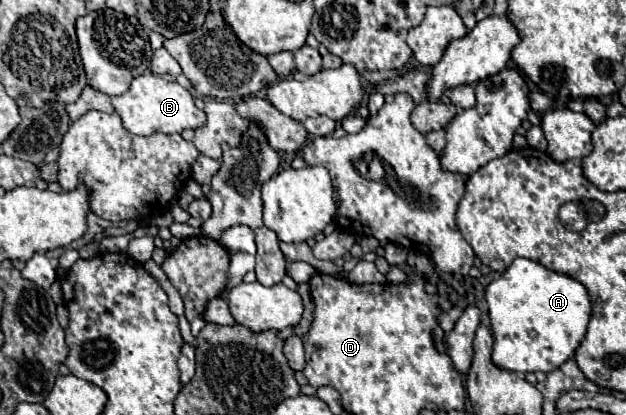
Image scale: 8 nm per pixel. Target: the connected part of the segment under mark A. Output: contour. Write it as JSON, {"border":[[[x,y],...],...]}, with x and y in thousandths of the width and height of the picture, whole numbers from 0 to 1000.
{"border":[[[837,619],[821,624],[805,663],[780,687],[776,725],[789,807],[786,870],[824,899],[875,899],[914,865],[946,754],[942,711],[927,677]]]}

